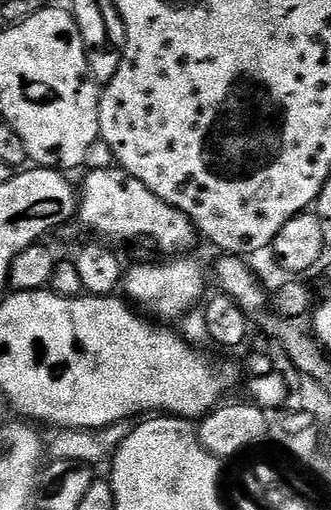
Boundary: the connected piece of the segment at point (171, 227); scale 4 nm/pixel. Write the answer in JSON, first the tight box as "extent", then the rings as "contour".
{"extent":[78,166,198,250],"contour":[[[119,166],[96,168],[78,188],[78,220],[104,236],[118,236],[128,240],[153,240],[160,248],[184,250],[198,233],[192,219],[182,210],[170,206],[154,190]]]}

